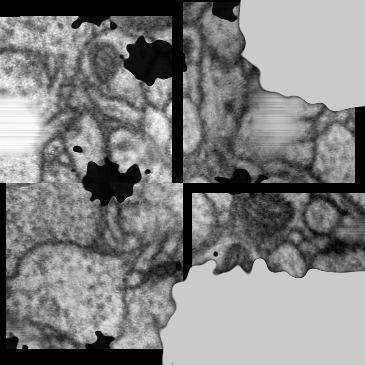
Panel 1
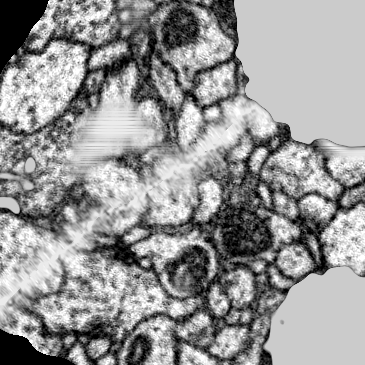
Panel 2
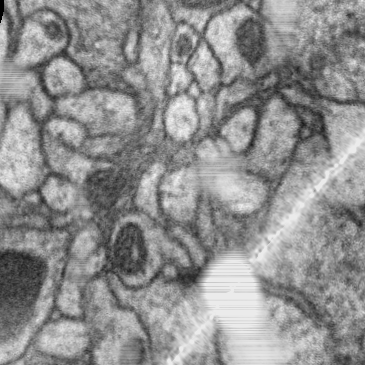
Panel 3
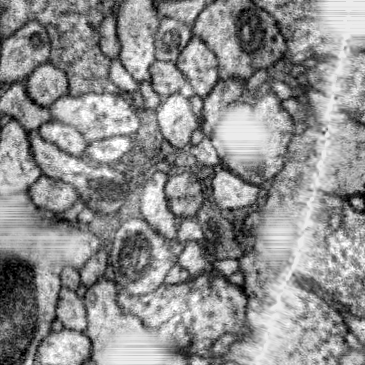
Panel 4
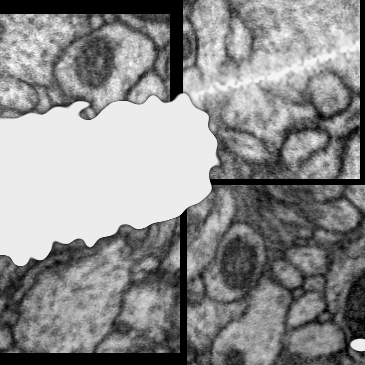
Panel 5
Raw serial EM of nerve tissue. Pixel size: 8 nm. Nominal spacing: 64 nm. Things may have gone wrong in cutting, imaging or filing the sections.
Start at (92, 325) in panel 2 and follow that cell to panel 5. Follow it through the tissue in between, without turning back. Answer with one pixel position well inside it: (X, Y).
(157, 310)

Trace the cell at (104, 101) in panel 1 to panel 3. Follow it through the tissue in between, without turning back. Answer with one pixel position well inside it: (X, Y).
(226, 97)

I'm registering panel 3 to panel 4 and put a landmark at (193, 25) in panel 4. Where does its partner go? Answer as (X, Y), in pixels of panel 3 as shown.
(202, 32)

